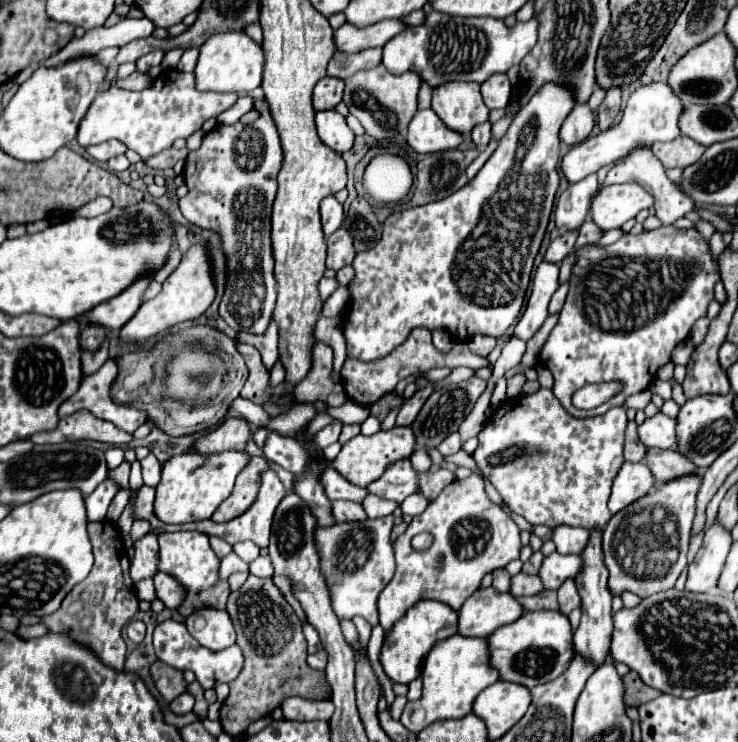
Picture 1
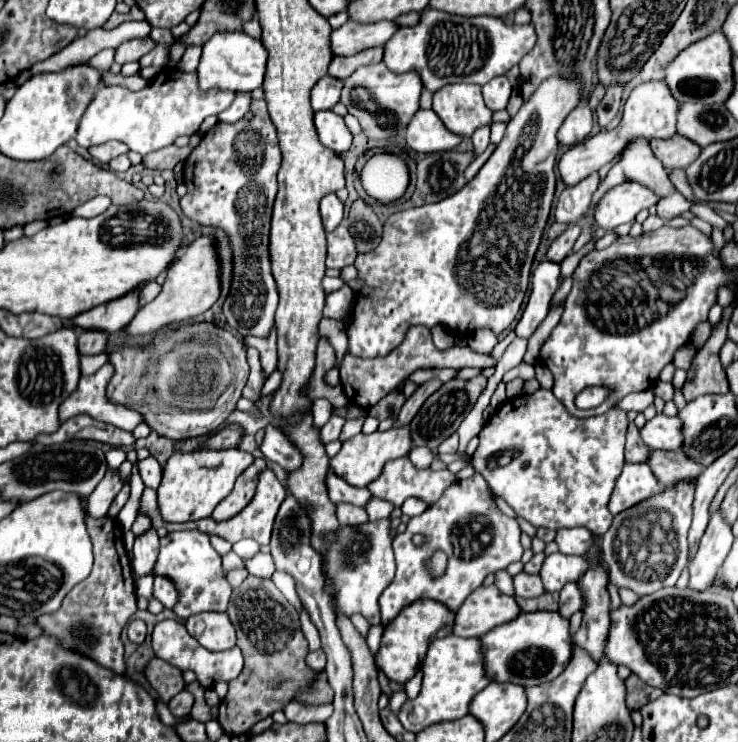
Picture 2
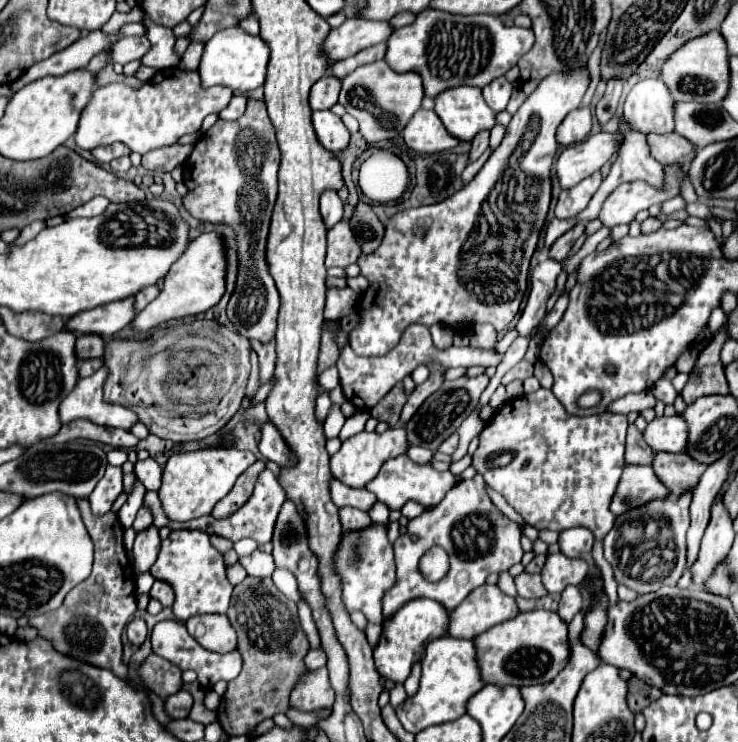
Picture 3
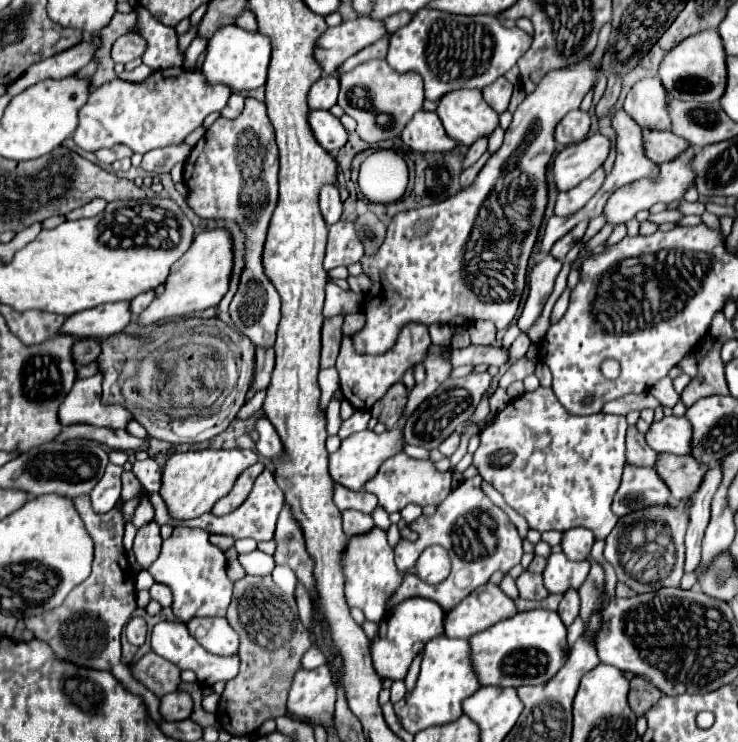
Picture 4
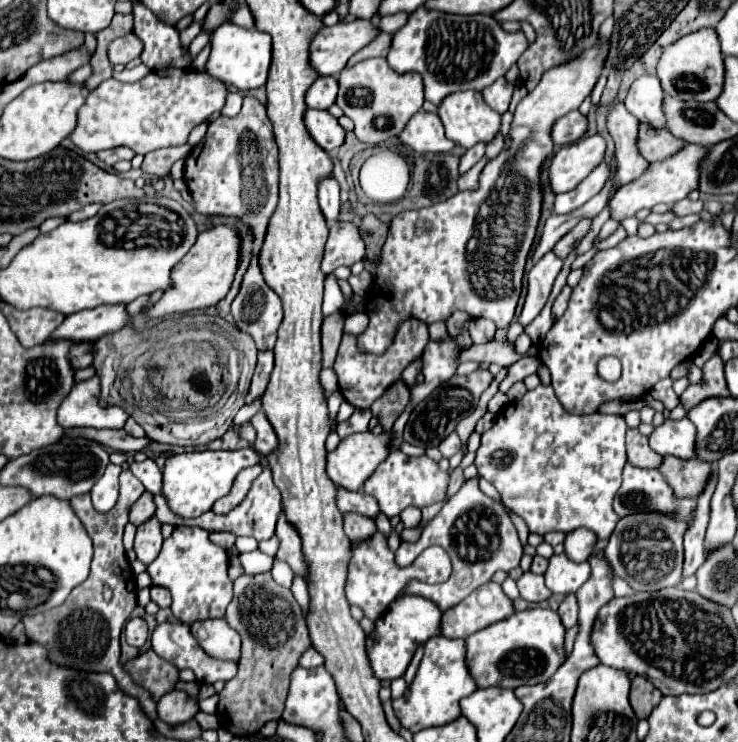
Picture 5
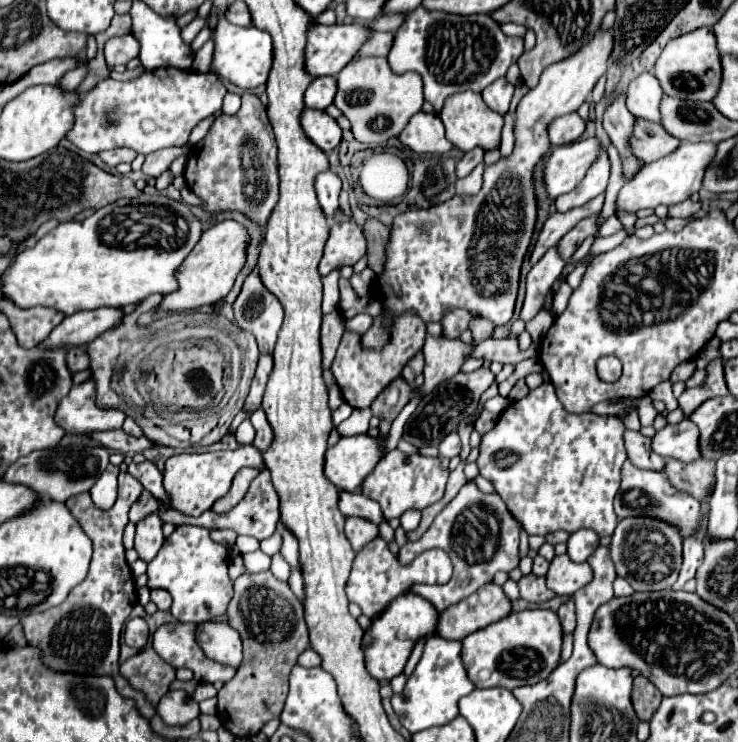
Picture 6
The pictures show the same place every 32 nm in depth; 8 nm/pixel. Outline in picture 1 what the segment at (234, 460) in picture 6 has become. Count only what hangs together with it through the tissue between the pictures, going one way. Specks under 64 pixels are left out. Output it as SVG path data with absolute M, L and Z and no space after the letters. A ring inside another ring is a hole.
M222 452L214 456L200 456L200 454L178 454L172 456L162 466L162 478L156 486L156 500L154 512L158 520L164 524L184 524L184 522L200 522L208 520L220 502L224 502L234 486L236 474L246 466L248 456L242 452Z

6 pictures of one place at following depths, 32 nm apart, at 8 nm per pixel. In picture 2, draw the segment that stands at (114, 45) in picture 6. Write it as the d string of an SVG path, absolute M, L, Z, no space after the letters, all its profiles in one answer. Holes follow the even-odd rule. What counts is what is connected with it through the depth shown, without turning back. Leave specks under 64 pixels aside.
M136 38L130 42L124 42L116 48L116 62L118 64L126 64L126 62L136 62L140 60L144 54L148 54L152 48L156 46L156 42L152 38Z

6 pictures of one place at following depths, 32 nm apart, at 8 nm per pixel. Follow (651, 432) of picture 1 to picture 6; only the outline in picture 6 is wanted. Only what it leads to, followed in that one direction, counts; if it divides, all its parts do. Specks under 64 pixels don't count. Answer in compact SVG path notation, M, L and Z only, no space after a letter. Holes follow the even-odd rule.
M688 418L678 424L666 424L652 436L652 450L664 458L678 458L682 462L700 458L696 424Z

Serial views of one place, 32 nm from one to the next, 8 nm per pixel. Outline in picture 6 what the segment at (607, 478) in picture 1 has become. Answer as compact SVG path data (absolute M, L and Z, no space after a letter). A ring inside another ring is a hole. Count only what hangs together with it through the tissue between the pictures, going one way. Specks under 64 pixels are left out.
M550 382L530 390L522 400L512 402L498 418L496 426L482 436L480 456L476 460L480 476L490 480L508 504L512 516L516 516L528 534L546 536L548 532L564 530L576 532L580 528L594 530L600 538L610 536L618 524L612 500L620 488L620 470L626 460L624 448L624 422L620 416L600 414L570 414L556 398Z

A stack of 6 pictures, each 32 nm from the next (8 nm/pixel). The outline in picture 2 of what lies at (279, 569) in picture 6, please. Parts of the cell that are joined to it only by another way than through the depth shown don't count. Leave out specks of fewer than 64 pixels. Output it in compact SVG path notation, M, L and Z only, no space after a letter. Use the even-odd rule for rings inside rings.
M276 572L276 574L272 576L272 582L280 588L282 594L286 594L286 600L300 612L300 610L302 610L302 604L300 604L300 600L298 600L298 594L296 594L296 586L294 586L292 576L286 574L286 572Z

